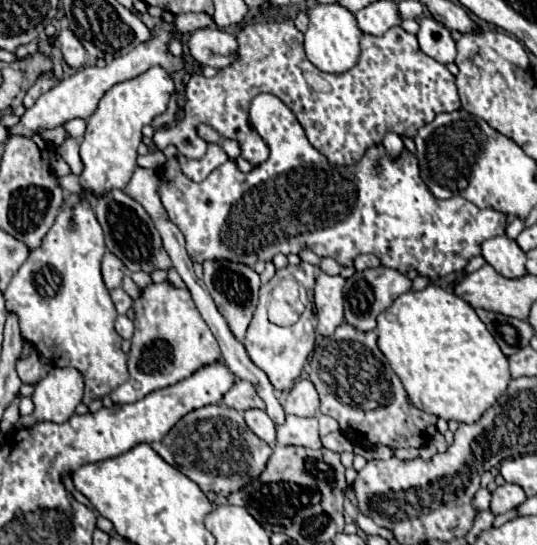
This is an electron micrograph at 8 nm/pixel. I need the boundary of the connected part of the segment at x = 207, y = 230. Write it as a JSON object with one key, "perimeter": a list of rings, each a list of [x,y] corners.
{"perimeter":[[[261,93],[253,99],[251,103],[251,121],[257,129],[257,133],[265,139],[265,143],[269,145],[271,149],[271,155],[269,159],[265,161],[265,165],[259,165],[255,167],[251,173],[241,173],[237,169],[237,165],[229,159],[225,165],[217,167],[205,181],[201,183],[193,183],[191,179],[187,179],[179,165],[177,165],[177,159],[171,159],[167,165],[163,165],[159,169],[159,177],[161,177],[161,201],[169,213],[169,217],[173,217],[173,223],[183,231],[185,235],[185,241],[187,241],[187,253],[193,261],[197,263],[203,263],[205,259],[229,259],[229,261],[237,261],[237,263],[245,263],[245,265],[253,265],[257,259],[263,259],[263,261],[271,261],[275,253],[299,253],[301,249],[311,249],[315,255],[319,257],[333,257],[339,265],[343,267],[349,267],[353,265],[353,259],[359,255],[359,253],[373,253],[381,259],[383,265],[389,265],[393,269],[401,269],[401,273],[407,273],[411,269],[415,269],[419,275],[427,275],[431,277],[431,281],[437,281],[441,277],[447,277],[447,275],[459,275],[463,273],[465,265],[477,257],[481,253],[479,245],[481,241],[485,239],[491,239],[495,235],[505,235],[505,215],[503,213],[497,213],[495,209],[477,209],[471,201],[465,201],[463,197],[451,197],[451,199],[437,199],[433,197],[433,193],[429,193],[429,189],[425,189],[425,183],[421,181],[421,175],[419,175],[419,165],[417,165],[417,157],[415,155],[409,155],[403,151],[403,155],[399,159],[389,159],[389,155],[385,153],[385,147],[383,145],[377,145],[373,149],[369,149],[369,153],[365,153],[365,157],[357,163],[357,165],[331,165],[311,143],[309,139],[305,137],[305,131],[303,127],[299,125],[299,121],[295,119],[295,115],[273,95],[269,93]]]}

